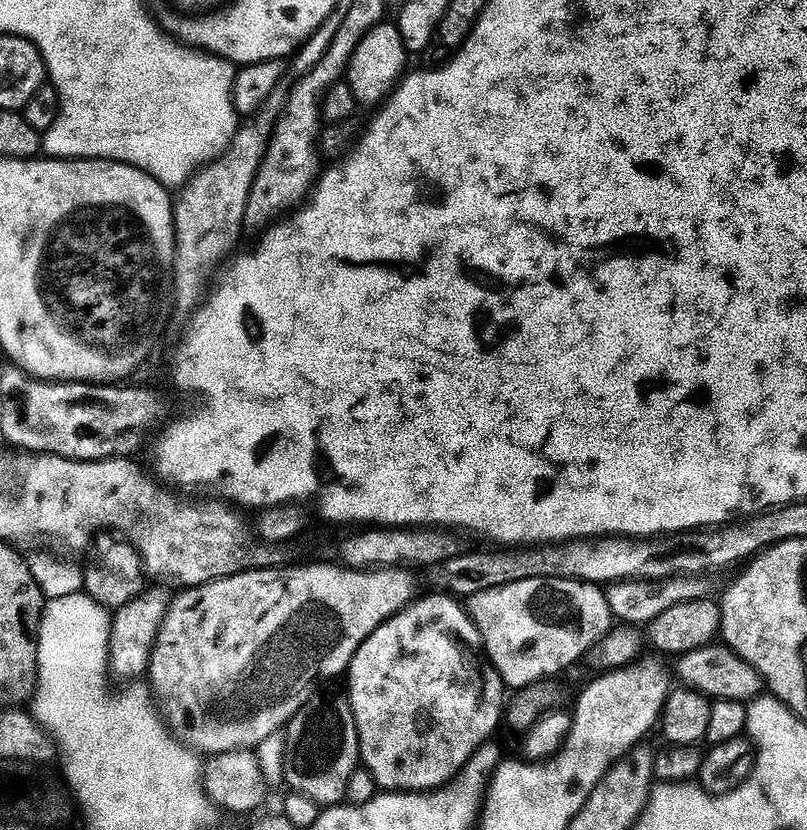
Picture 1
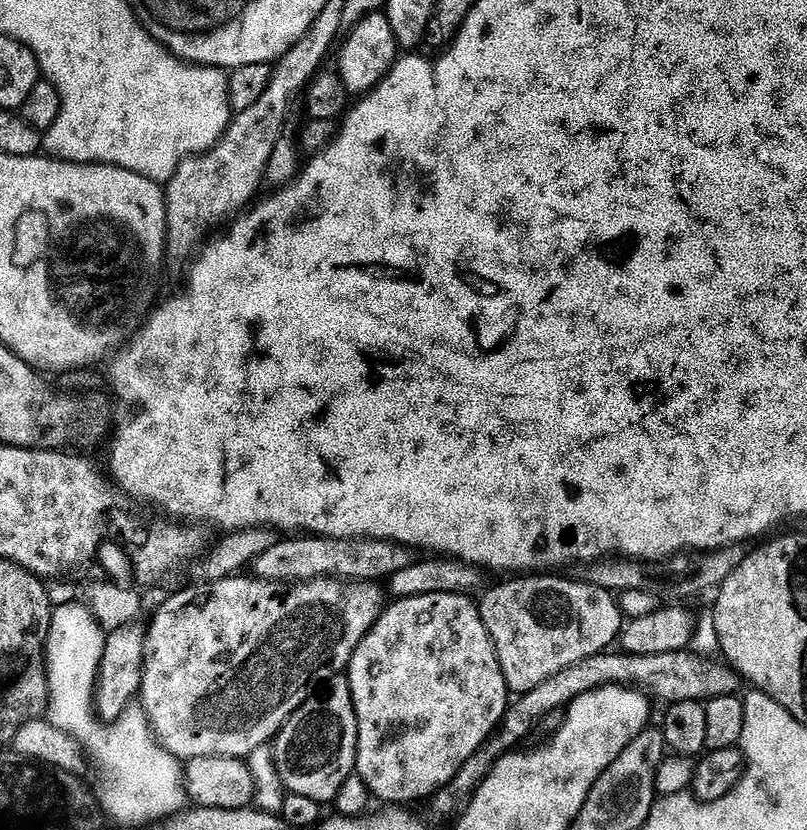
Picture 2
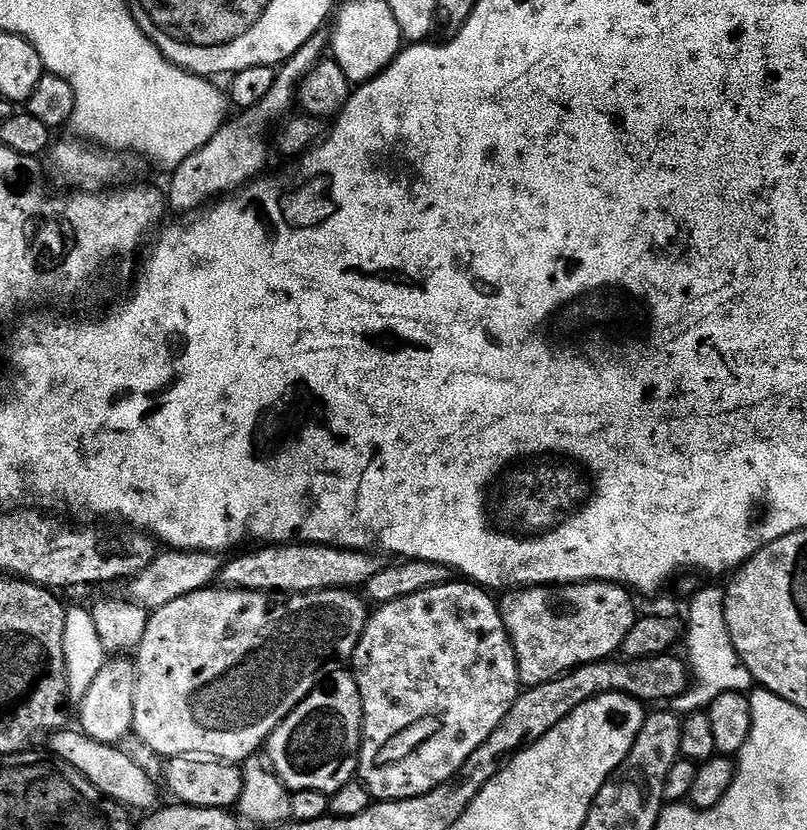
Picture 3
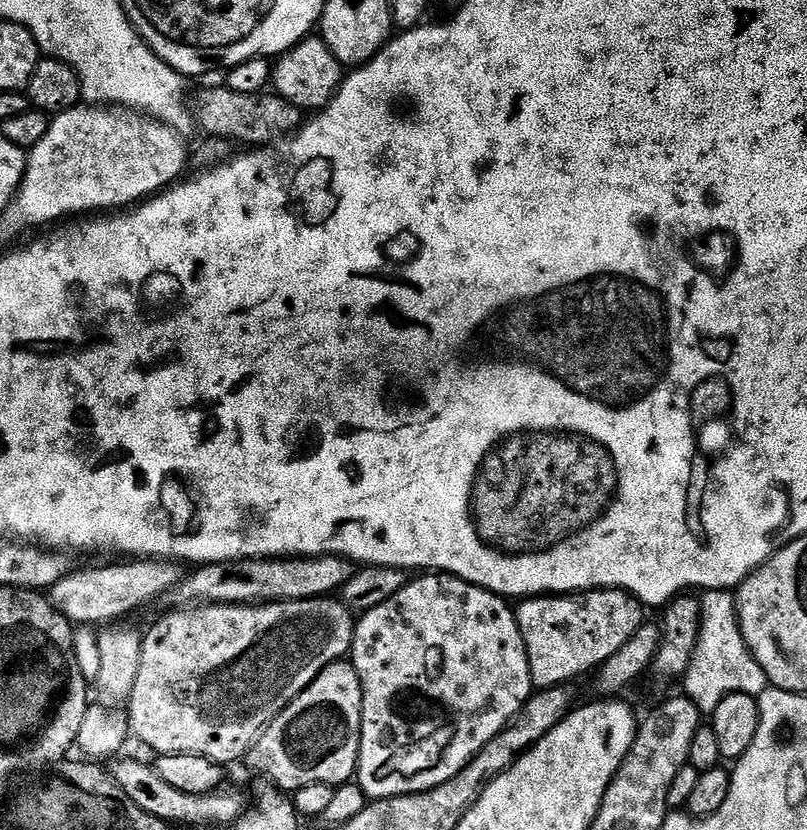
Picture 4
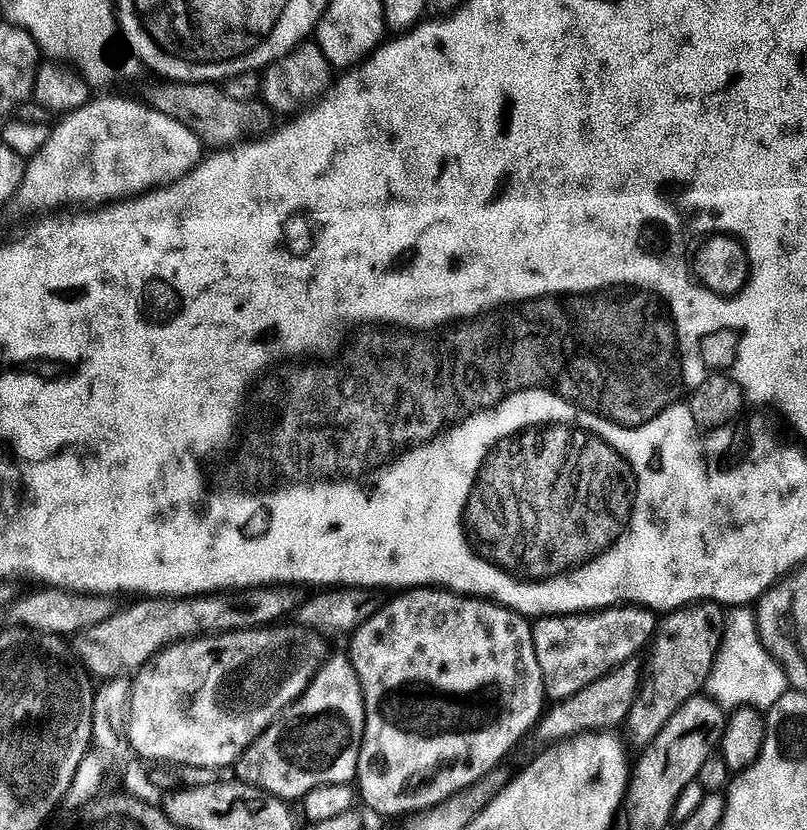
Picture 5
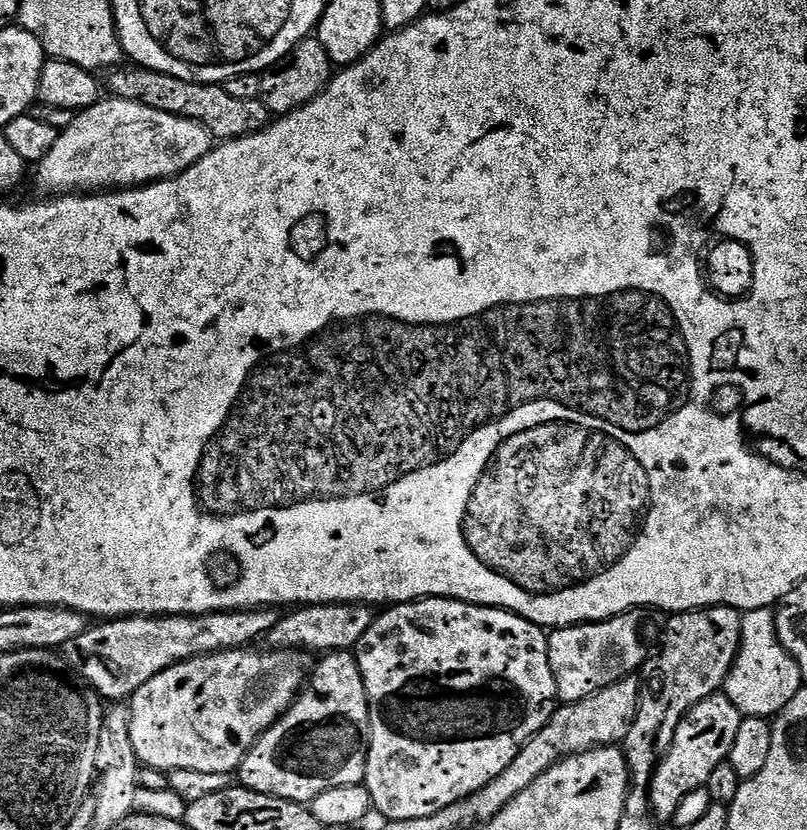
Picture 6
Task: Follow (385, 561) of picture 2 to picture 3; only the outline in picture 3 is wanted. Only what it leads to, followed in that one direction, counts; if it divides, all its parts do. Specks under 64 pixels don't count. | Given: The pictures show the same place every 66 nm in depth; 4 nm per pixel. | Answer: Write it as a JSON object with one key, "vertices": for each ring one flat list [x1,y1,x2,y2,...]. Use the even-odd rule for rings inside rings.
{"vertices":[[293,542,264,546,256,551,260,552,248,552,223,565,222,580,227,587,265,594,325,592,327,588,356,590,359,589,359,584,360,587,367,585,368,580,374,578,374,574,378,574,382,567,381,561,376,561,367,551,337,548,327,544]]}

